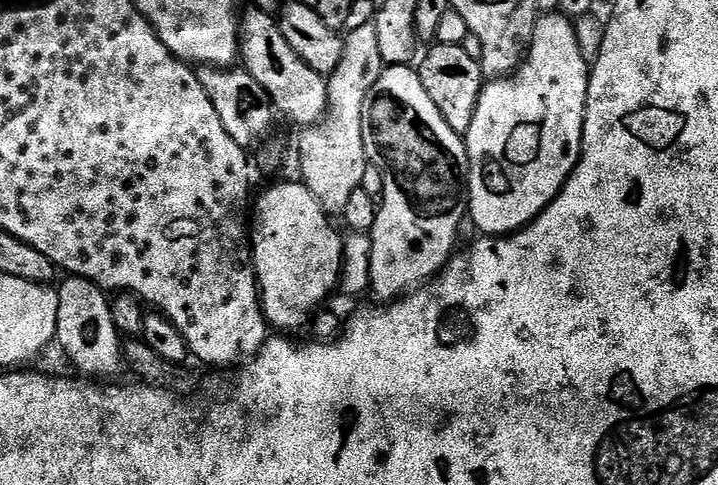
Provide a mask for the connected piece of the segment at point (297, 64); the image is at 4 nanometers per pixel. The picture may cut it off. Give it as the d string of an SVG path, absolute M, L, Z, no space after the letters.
M249 6L243 9L242 15L239 17L240 22L240 54L239 63L245 72L258 82L259 86L265 90L266 94L272 100L272 107L280 116L289 116L294 123L299 126L309 126L319 123L323 119L328 106L327 88L328 81L321 73L310 70L310 66L306 66L306 62L302 62L302 58L298 58L298 54L294 54L294 50L290 47L290 42L286 42L285 36L278 23L277 17L272 12L263 12L258 7Z

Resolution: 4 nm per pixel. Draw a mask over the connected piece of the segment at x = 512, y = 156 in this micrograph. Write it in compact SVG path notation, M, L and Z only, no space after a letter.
M544 14L536 21L536 29L532 32L532 43L526 53L526 59L515 72L499 78L492 78L485 83L480 92L478 106L474 110L474 118L467 132L463 133L464 145L468 151L468 166L466 169L466 212L476 224L477 233L485 236L510 236L531 224L535 216L555 198L562 189L576 163L580 160L580 143L584 137L584 103L588 97L588 78L590 64L582 58L578 50L578 40L573 21L563 14Z

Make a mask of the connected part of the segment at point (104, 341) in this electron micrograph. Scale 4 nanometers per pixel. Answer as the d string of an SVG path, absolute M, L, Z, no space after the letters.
M80 276L65 277L56 293L58 300L58 322L56 323L57 345L60 344L69 360L88 378L100 378L96 376L116 376L124 370L124 359L122 351L122 338L113 321L112 309L107 293L92 284L88 279Z

